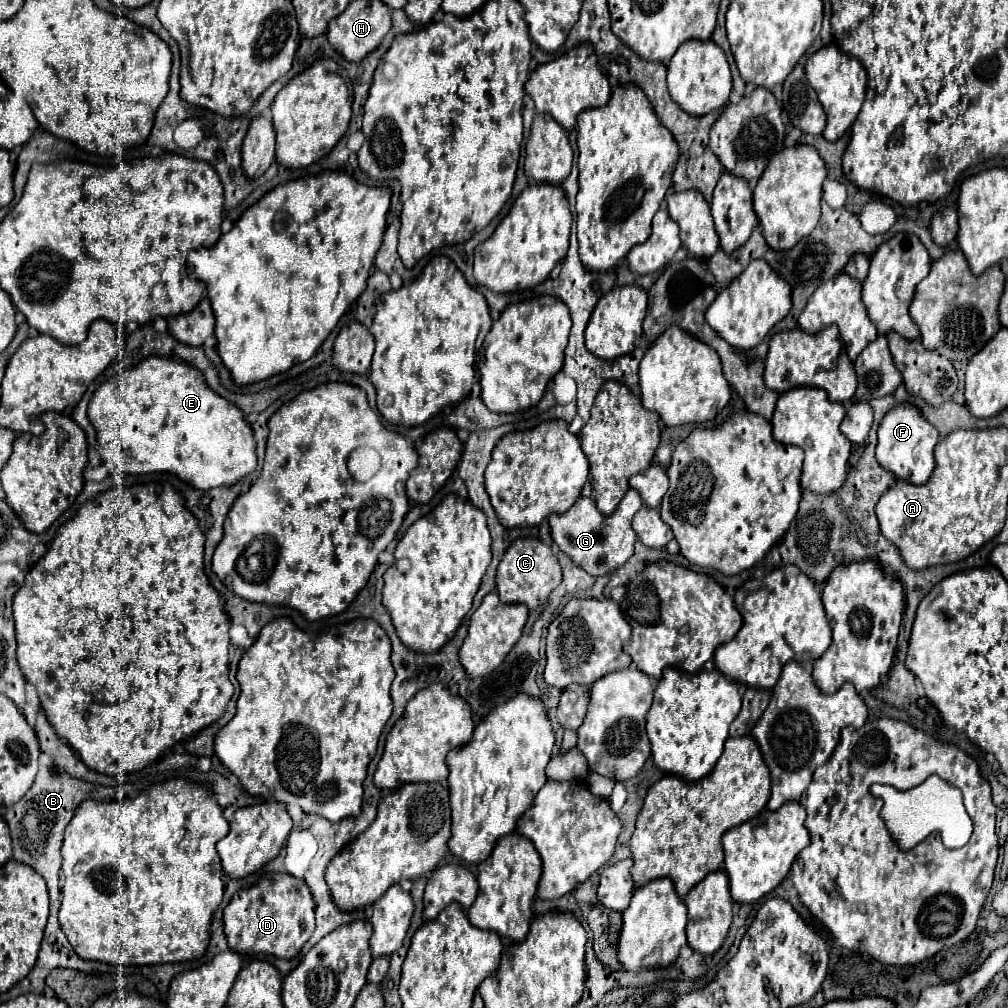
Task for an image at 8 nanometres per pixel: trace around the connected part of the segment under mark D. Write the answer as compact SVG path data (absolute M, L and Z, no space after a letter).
M273 872L271 878L263 878L251 888L239 890L229 906L223 910L223 924L225 924L225 936L229 942L229 948L239 954L273 954L277 958L293 958L299 954L301 946L311 938L315 930L315 902L309 892L309 886L303 880L293 878L291 874Z

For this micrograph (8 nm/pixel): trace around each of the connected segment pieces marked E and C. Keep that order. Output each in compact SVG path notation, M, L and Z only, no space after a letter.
M147 356L137 366L104 381L89 402L89 420L97 430L101 460L123 474L171 472L193 488L233 486L257 468L257 442L243 412L217 396L205 376L191 364L173 358Z
M519 538L503 554L497 568L497 594L505 604L525 604L527 608L537 608L545 604L551 590L561 582L561 568L557 556L539 538Z

